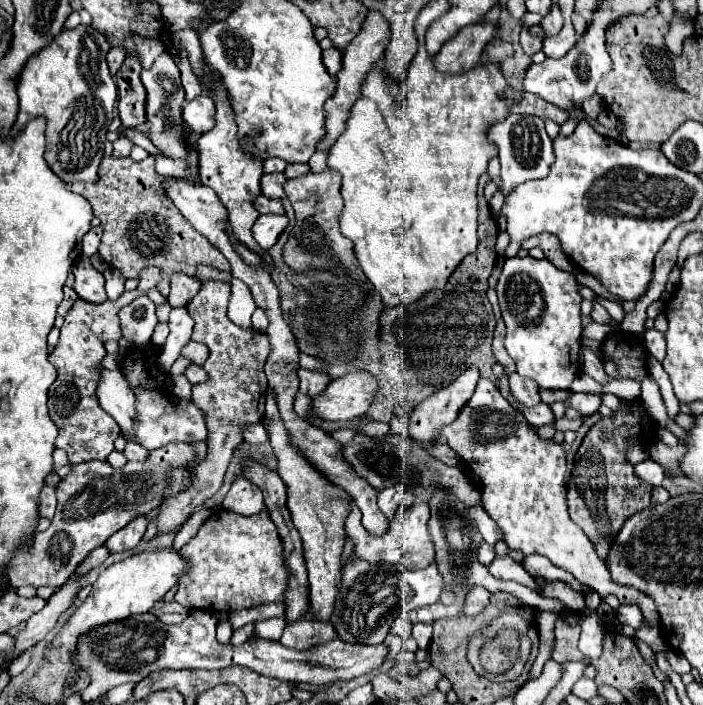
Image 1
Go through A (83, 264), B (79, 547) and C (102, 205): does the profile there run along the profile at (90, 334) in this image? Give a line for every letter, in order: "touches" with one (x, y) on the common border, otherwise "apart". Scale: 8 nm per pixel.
A: touches (91, 301)
B: touches (89, 461)
C: touches (158, 269)

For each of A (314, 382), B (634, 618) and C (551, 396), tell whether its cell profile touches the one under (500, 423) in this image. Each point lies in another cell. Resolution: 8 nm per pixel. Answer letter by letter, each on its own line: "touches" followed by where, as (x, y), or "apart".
A: apart
B: touches (636, 607)
C: apart

